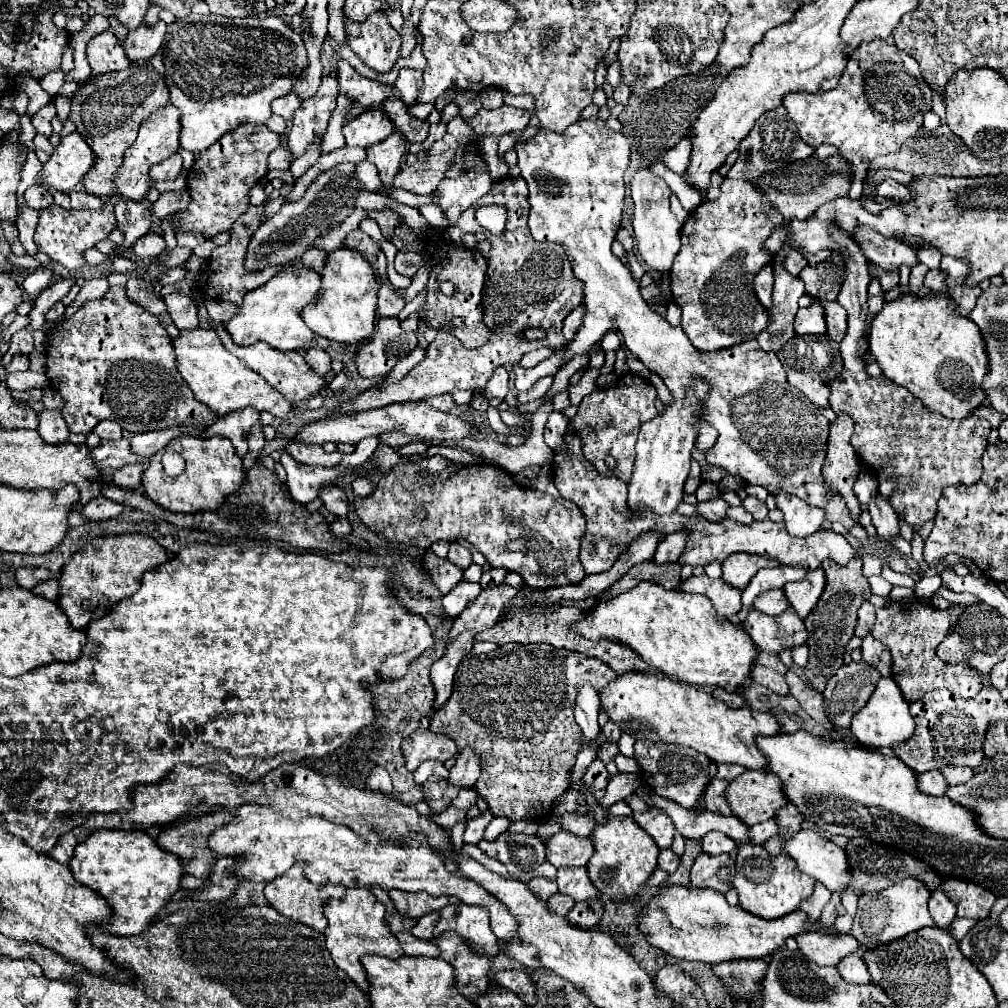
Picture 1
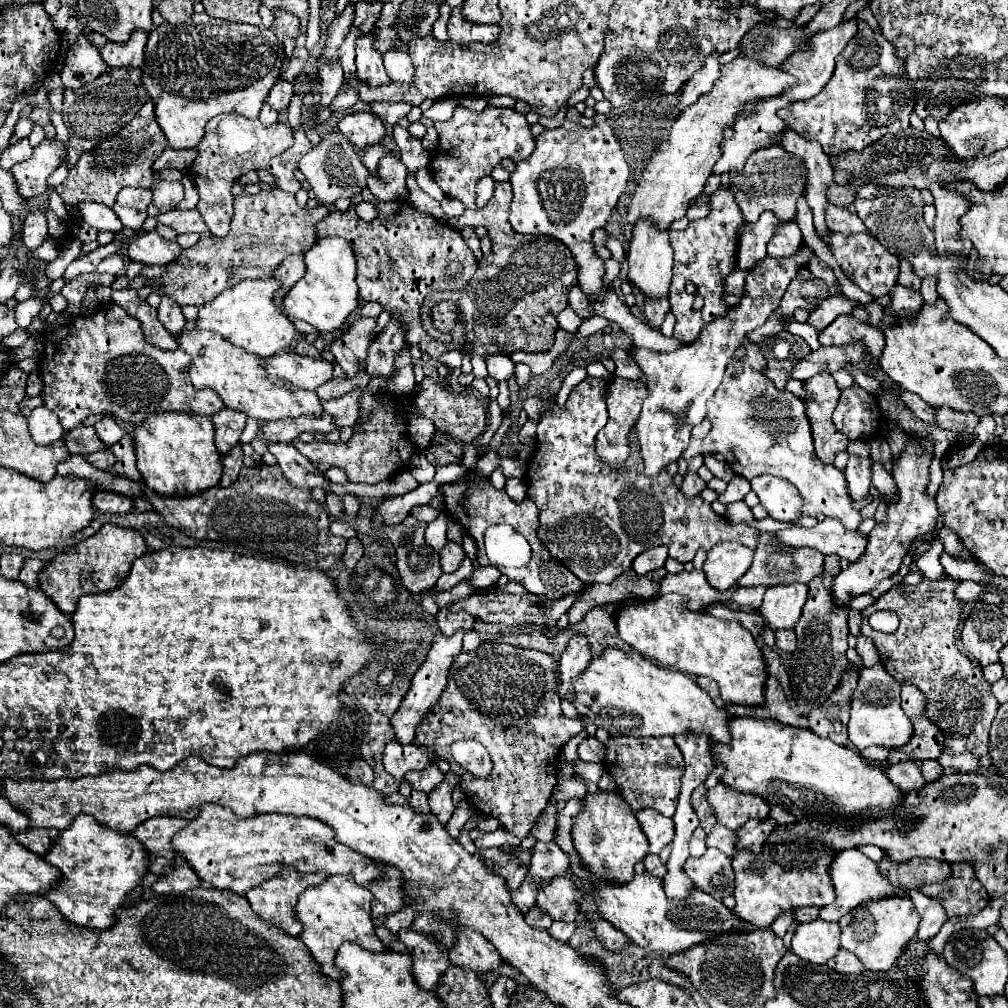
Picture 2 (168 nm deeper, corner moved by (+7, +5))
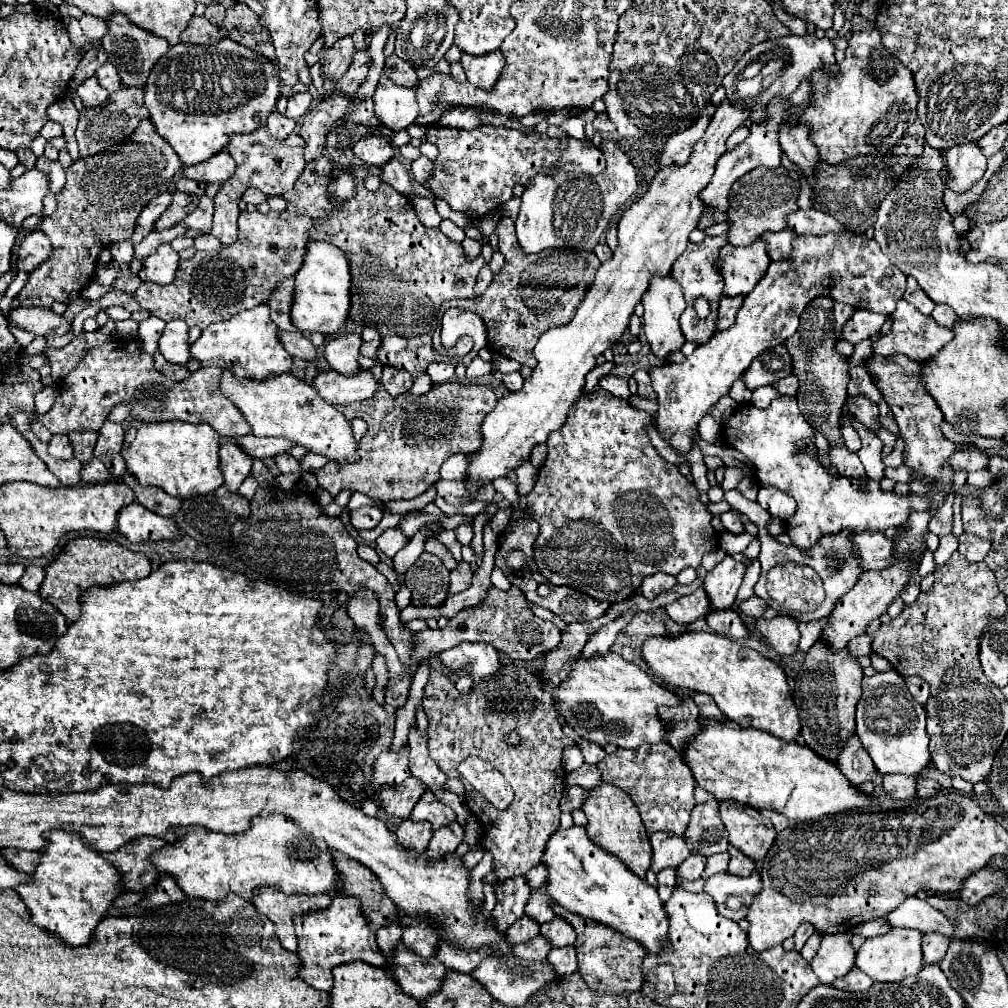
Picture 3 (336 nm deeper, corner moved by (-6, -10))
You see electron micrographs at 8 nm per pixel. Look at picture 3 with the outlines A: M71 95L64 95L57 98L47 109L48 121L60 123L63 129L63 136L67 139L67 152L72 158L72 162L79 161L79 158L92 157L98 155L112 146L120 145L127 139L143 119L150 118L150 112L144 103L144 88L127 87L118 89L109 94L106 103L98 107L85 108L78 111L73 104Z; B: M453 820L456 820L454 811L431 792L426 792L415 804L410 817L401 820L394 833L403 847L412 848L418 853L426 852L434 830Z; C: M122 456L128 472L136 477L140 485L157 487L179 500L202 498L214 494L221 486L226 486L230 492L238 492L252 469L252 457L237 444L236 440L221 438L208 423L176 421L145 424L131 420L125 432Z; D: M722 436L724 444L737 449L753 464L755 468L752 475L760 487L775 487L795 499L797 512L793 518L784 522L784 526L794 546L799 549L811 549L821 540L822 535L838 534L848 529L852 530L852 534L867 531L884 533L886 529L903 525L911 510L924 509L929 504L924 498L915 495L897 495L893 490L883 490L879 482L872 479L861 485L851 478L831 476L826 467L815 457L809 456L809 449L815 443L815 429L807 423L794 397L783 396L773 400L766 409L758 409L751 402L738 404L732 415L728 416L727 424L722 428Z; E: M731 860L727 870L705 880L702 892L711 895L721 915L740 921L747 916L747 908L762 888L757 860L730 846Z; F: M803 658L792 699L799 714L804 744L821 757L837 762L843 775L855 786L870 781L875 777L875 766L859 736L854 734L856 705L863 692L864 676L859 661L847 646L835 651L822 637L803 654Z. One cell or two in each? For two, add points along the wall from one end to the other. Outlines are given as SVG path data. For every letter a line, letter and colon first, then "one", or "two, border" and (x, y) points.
A: two, border (80, 111), (74, 130), (77, 152), (80, 157)
B: two, border (410, 815), (415, 820), (428, 820), (433, 830)
C: two, border (223, 439), (218, 448), (218, 456), (224, 485)
D: one
E: two, border (727, 870), (740, 875), (748, 875), (755, 870), (757, 871)
F: two, border (853, 734), (843, 743), (836, 761)

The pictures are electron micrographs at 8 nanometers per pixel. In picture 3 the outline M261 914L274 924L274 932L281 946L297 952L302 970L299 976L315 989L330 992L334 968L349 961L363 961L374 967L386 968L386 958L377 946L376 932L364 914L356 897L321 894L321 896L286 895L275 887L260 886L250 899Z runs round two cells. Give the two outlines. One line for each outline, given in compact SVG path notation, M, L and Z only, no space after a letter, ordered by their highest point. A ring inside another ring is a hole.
M260 886L255 888L253 898L250 900L261 914L271 919L281 946L296 952L298 939L295 934L295 916L303 916L326 908L332 902L332 896L286 895L275 887Z
M332 896L326 908L303 916L295 916L295 934L298 939L302 970L299 976L315 989L330 992L334 968L349 961L363 961L374 967L386 968L386 958L377 946L376 932L364 914L362 903L356 897Z

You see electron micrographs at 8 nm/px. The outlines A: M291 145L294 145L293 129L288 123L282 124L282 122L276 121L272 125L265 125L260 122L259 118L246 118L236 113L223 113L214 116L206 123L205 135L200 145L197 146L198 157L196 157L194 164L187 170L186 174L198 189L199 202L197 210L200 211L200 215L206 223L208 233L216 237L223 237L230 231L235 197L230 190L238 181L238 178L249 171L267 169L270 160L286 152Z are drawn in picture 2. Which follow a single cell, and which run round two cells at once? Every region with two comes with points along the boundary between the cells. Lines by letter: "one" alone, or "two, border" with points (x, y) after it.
A: one

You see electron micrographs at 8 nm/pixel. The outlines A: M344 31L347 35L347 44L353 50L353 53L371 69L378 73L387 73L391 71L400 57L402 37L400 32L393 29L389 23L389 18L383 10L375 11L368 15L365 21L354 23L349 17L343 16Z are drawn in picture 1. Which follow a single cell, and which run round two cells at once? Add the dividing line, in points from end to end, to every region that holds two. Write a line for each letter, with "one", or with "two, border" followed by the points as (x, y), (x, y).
A: one

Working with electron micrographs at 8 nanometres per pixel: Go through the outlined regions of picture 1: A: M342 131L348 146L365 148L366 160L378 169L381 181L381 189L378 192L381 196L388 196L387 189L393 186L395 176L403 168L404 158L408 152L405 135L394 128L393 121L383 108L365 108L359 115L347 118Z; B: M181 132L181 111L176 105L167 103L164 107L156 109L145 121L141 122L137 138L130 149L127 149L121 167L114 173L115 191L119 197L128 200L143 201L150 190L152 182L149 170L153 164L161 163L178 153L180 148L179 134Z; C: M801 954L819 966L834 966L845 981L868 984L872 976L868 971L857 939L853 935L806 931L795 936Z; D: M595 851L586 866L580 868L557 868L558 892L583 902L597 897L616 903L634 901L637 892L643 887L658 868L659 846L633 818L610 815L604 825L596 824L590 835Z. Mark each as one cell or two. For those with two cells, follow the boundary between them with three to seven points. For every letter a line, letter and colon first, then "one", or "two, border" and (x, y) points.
A: two, border (395, 129), (379, 142), (365, 148)
B: one
C: two, border (860, 950), (850, 952), (836, 966)
D: two, border (586, 866), (589, 880), (601, 896)

